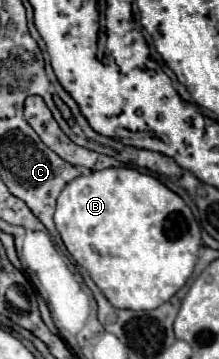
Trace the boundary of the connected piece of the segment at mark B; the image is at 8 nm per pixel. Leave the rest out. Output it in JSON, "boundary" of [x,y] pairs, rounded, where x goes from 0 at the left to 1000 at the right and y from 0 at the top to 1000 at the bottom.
{"boundary":[[[475,468],[338,496],[265,546],[247,618],[311,702],[384,752],[402,752],[429,791],[521,858],[703,864],[767,841],[877,769],[922,680],[904,618],[840,557],[731,501],[639,485],[612,468]]]}

